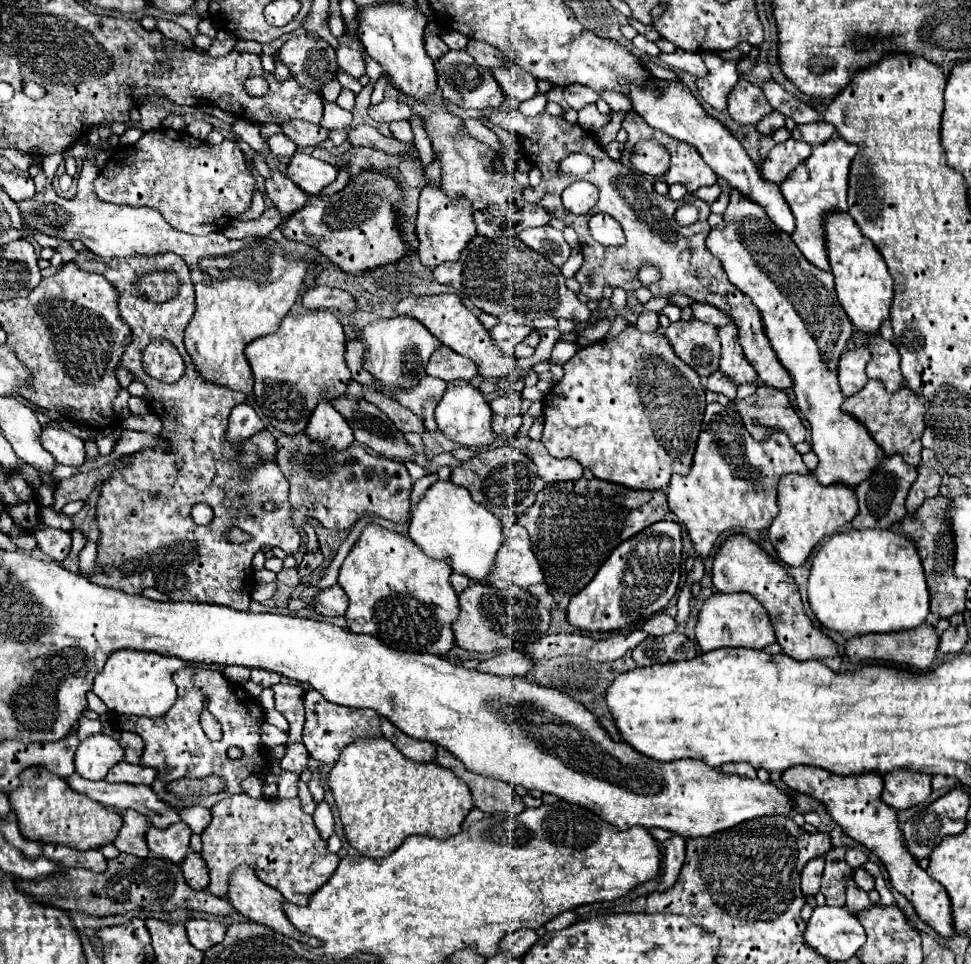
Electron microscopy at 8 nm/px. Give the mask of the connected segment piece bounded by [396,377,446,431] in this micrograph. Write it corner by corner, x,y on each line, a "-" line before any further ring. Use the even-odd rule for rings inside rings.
424,377
418,387
410,391
398,391
396,401
400,401
404,407
408,407
414,415
418,415
424,423
426,431
436,431
436,421
434,421
434,409
440,403
442,395
446,391
446,383
436,379
436,377

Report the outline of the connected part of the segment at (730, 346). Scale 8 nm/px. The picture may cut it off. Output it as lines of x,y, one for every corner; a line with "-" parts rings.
724,325
718,329
718,337
722,343
722,355
720,355
720,371
732,379
732,383
742,385
742,383
754,383
760,385
760,379
756,371
750,367
746,361
742,347
736,341
736,325

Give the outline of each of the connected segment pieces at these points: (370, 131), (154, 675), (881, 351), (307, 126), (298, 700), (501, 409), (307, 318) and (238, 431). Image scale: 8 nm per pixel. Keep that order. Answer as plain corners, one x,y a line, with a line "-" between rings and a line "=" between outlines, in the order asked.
370,125
352,127
348,131
348,141
356,147
372,147
372,149
380,149
380,151
386,151
386,153
392,153
392,155
412,153
412,149
414,149
412,143
402,143
398,139
384,137
382,133
378,133
378,129
374,129
=
116,651
108,657
104,669
94,679
94,693
106,703
114,715
140,715
140,717
164,717
176,701
176,685
172,675
186,667
182,659
164,657
144,651
=
852,335
856,347
866,347
872,353
872,359
866,367
868,377
880,379
886,387
886,391
894,393
904,385
904,377
900,371
900,353
898,349
882,339
882,335
=
288,121
282,125
282,133
294,141
298,147
316,147
328,137
328,129
322,125
312,125
308,121
=
278,683
272,687
276,709
286,717
290,723
288,731
288,743
302,741
302,727
304,727
304,693
306,689
302,685
284,685
=
510,393
510,395
502,395
502,397
496,397
490,407
496,415
520,415
520,395
518,393
=
330,311
288,315
276,333
254,339
244,351
254,373
256,405
270,419
272,427
286,435
304,431
314,407
320,401
344,395
352,379
344,359
346,335
=
240,403
232,409
228,419
228,443
242,443
262,429
264,423
256,415
256,411
250,405

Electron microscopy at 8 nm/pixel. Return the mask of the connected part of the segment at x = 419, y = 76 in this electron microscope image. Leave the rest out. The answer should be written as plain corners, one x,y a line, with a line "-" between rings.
384,3
376,7
362,9
362,21
358,27
358,37
366,47
366,53
378,61
384,69
388,81
402,93
414,97
416,101
426,101
436,93
436,71
434,63
424,49
424,29
426,19
418,9
402,7
398,3

